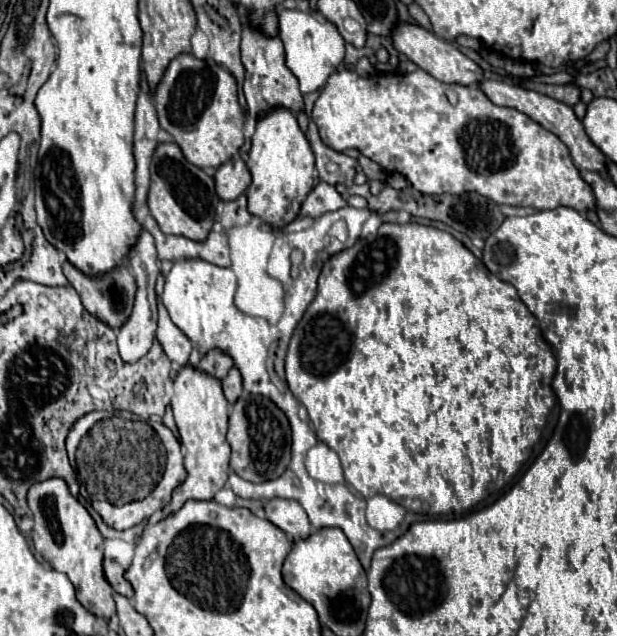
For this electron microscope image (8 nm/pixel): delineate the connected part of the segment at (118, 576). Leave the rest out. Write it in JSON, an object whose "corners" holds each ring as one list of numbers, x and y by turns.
{"corners":[[105,559,103,561,103,573,105,573,105,579,109,581,109,585,117,591,117,593,121,593,121,595,125,595,125,597,133,597,133,589,131,589,131,585,129,585,129,581,125,581,123,579,123,567,117,563,117,561,113,561,113,559]]}

